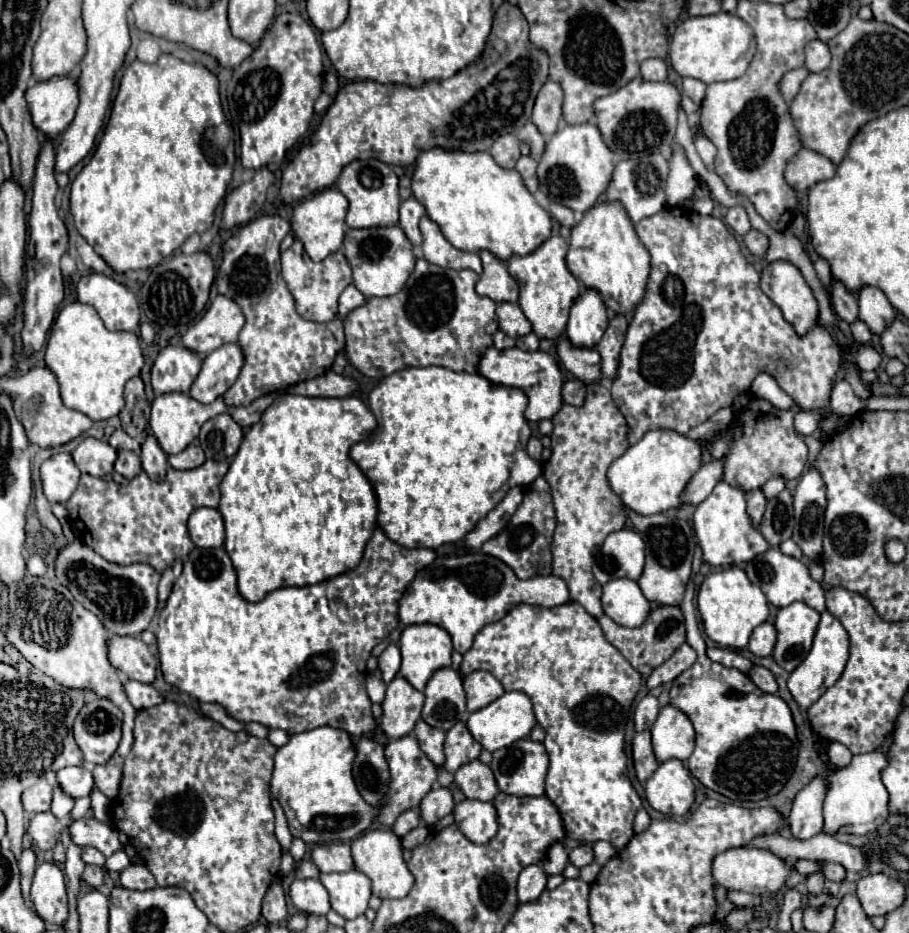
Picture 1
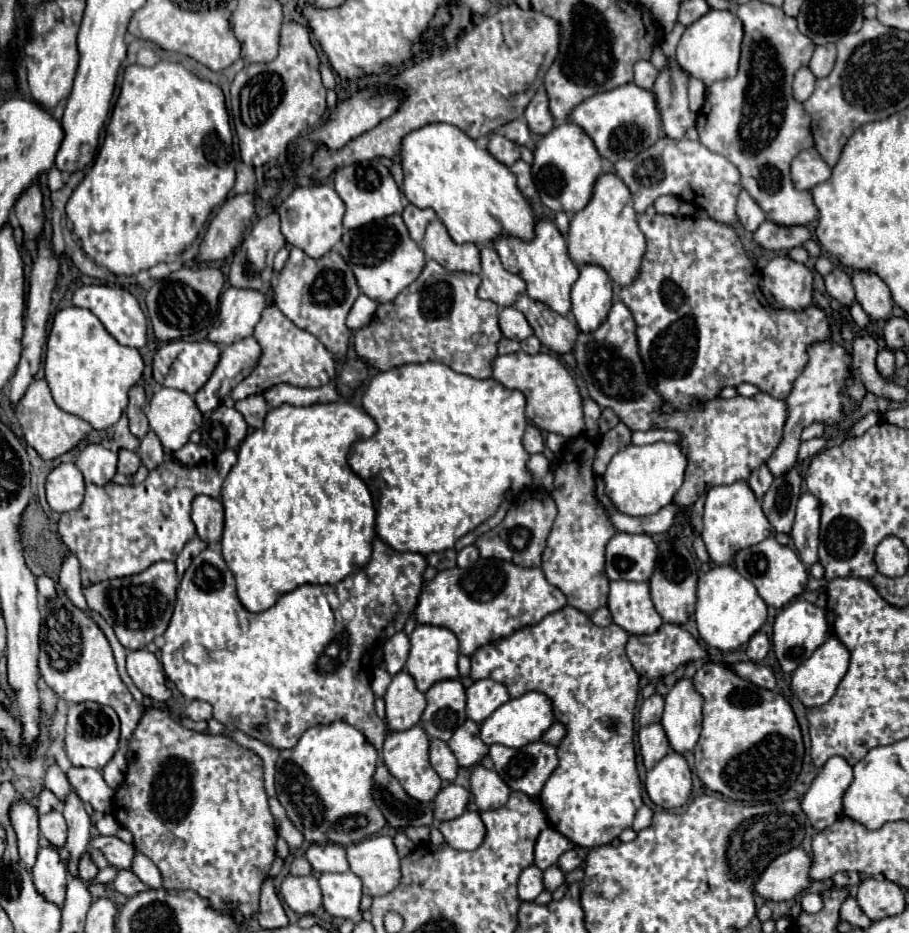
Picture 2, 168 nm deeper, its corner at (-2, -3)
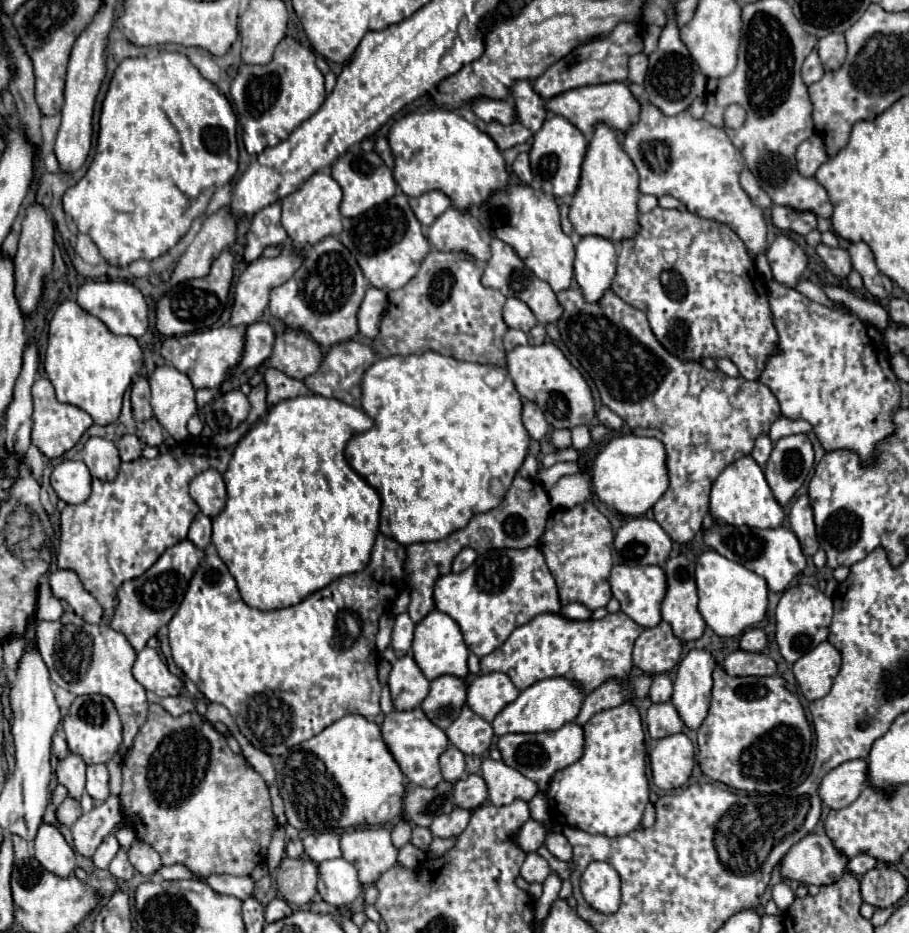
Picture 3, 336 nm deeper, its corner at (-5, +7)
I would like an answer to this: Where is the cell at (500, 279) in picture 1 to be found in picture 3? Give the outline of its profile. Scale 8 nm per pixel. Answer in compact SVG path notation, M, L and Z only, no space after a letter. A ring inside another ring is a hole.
M497 237L491 241L491 259L487 261L487 268L483 273L481 283L485 287L501 291L505 297L517 297L523 303L527 303L541 325L557 323L557 319L561 319L561 303L557 303L553 289L545 281L537 279L533 275L533 271L529 271L525 267L525 263L515 255L515 251L507 243L501 243L501 239L497 239Z

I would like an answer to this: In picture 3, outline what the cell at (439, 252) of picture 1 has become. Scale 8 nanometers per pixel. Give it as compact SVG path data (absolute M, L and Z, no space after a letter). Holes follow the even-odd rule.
M449 207L449 211L437 217L437 221L427 229L427 239L439 251L461 251L479 261L491 257L489 233L471 213L459 213L455 207Z

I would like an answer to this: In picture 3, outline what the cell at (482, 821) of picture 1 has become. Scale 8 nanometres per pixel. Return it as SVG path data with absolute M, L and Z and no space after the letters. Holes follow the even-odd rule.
M453 809L451 813L443 813L439 817L433 819L431 823L431 833L437 837L457 837L465 831L465 827L469 825L469 811L467 809Z

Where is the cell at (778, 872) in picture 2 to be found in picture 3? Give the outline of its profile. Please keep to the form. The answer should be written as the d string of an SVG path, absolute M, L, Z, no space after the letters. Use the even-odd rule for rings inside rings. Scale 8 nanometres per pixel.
M809 833L795 843L781 861L781 875L801 885L831 885L847 871L847 857L843 857L827 835Z

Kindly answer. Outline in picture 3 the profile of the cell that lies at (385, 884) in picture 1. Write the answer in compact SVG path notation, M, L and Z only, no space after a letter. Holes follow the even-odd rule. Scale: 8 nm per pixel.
M361 828L341 835L341 851L343 857L357 867L359 881L373 885L397 861L399 849L393 847L389 829Z

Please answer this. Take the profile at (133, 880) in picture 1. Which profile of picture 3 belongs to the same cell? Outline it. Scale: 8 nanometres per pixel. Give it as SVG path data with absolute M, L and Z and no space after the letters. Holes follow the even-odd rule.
M119 849L119 853L115 855L115 859L111 861L109 873L113 877L117 877L117 879L131 879L135 875L135 867L129 863L125 849Z

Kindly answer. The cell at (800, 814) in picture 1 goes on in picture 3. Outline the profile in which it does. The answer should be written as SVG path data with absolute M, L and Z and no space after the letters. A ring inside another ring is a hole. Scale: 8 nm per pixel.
M855 759L853 763L841 763L825 779L821 779L819 795L825 807L843 809L851 805L867 781L867 761Z

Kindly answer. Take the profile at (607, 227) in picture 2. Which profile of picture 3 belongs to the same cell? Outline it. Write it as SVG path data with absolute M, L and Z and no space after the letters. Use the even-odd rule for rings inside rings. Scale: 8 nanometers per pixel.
M599 125L595 129L593 139L589 141L589 149L581 167L579 189L573 195L569 221L577 235L605 235L605 239L613 239L613 243L631 239L641 229L639 225L639 177L633 161L617 143L615 133L607 125Z

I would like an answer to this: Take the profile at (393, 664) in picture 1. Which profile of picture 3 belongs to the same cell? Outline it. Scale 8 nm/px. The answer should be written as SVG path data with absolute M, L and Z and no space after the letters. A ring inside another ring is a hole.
M401 613L395 617L395 627L391 633L391 647L397 657L403 657L411 649L413 629L415 629L415 623L411 621L407 613Z

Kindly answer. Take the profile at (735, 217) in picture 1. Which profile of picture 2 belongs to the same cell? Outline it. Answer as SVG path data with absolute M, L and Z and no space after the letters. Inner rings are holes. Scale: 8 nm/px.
M742 189L738 195L738 219L744 229L756 231L762 221L766 221L766 213L758 207L758 203Z

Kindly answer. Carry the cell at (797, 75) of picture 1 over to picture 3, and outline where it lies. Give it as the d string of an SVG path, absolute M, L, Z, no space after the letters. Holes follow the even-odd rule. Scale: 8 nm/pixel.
M813 51L805 61L803 61L803 69L801 69L801 75L803 75L803 83L805 85L811 85L815 81L819 81L823 77L823 65L817 57L817 51Z

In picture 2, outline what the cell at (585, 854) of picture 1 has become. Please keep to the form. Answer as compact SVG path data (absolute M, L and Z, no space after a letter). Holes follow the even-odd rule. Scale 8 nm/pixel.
M574 849L562 853L560 859L558 859L558 867L560 867L562 871L566 871L566 873L568 873L568 871L574 871L576 867L580 867L580 863L582 863L582 859L576 855Z

